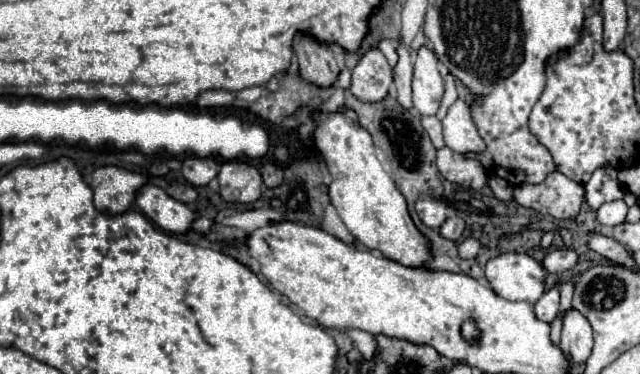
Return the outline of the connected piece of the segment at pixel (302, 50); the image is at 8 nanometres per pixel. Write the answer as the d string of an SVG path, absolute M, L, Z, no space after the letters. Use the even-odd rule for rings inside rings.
M295 37L295 55L299 59L301 77L315 87L333 87L341 69L329 45L317 43L311 37Z

